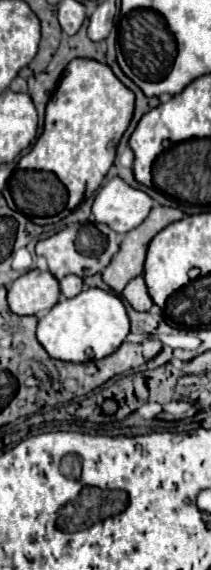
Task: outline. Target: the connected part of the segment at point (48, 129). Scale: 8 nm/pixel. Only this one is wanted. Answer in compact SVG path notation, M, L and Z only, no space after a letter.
M72 59L56 87L56 103L52 93L46 105L42 135L18 161L18 165L20 169L42 169L54 173L66 185L68 208L65 209L68 209L69 215L74 207L86 199L88 187L94 187L96 191L104 181L104 175L114 161L114 151L108 147L122 137L130 125L132 111L134 93L118 81L108 65L92 59Z

